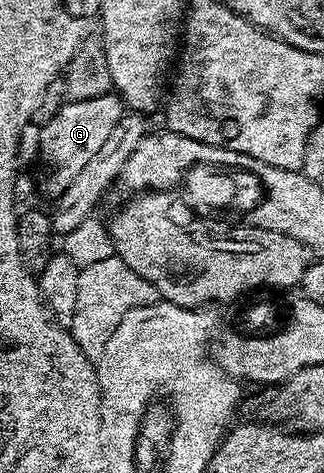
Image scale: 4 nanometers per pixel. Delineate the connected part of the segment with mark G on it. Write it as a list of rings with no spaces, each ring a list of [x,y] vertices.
[[[118,93],[97,96],[93,100],[67,100],[62,108],[42,123],[39,130],[39,154],[51,171],[43,178],[43,190],[55,200],[69,188],[78,172],[104,145],[110,134],[125,115],[125,103]]]

